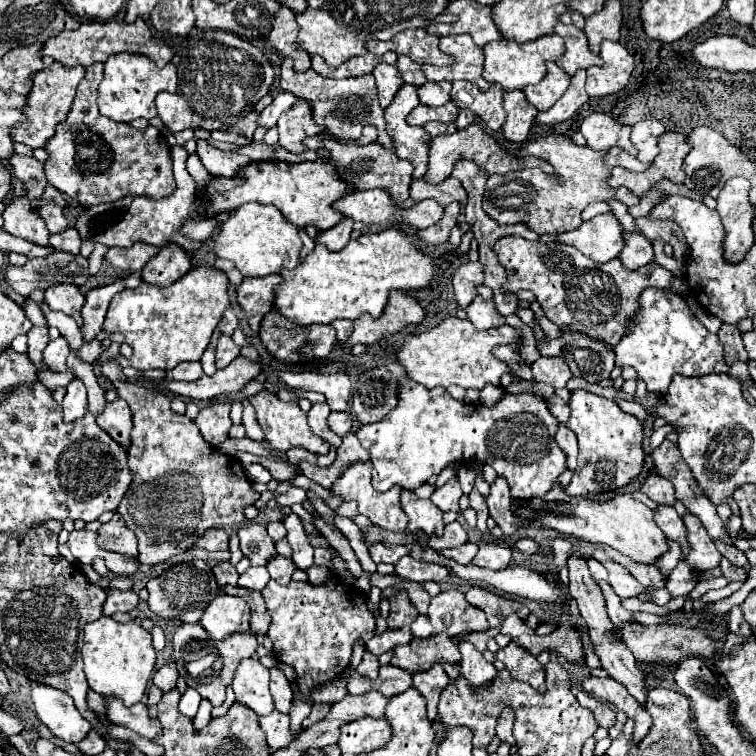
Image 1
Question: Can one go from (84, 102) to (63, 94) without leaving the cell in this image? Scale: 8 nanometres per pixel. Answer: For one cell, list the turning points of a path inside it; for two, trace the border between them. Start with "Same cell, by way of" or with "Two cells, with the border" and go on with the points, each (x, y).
Two cells, with the border (44, 147), (46, 142), (54, 136), (57, 125), (66, 121), (74, 103), (78, 84), (84, 78), (87, 67)

